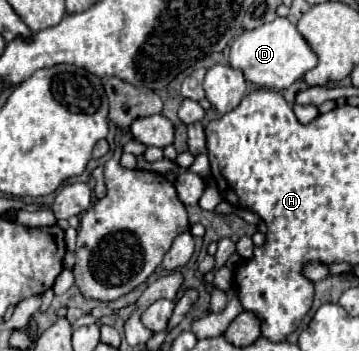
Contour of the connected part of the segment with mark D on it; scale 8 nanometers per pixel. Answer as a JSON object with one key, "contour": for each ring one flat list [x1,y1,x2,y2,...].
{"contour":[[277,17,253,31,243,31,231,45,229,65,241,69,247,81,259,87,281,91,303,79,303,75,317,65,317,55,289,19]]}

